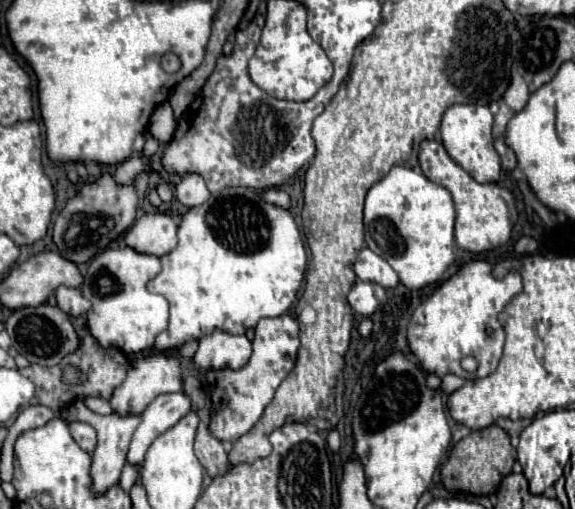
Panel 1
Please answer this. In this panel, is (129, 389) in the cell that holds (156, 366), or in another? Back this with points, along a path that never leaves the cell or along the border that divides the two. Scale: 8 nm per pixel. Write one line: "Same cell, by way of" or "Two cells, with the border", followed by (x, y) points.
Same cell, by way of (140, 388)

